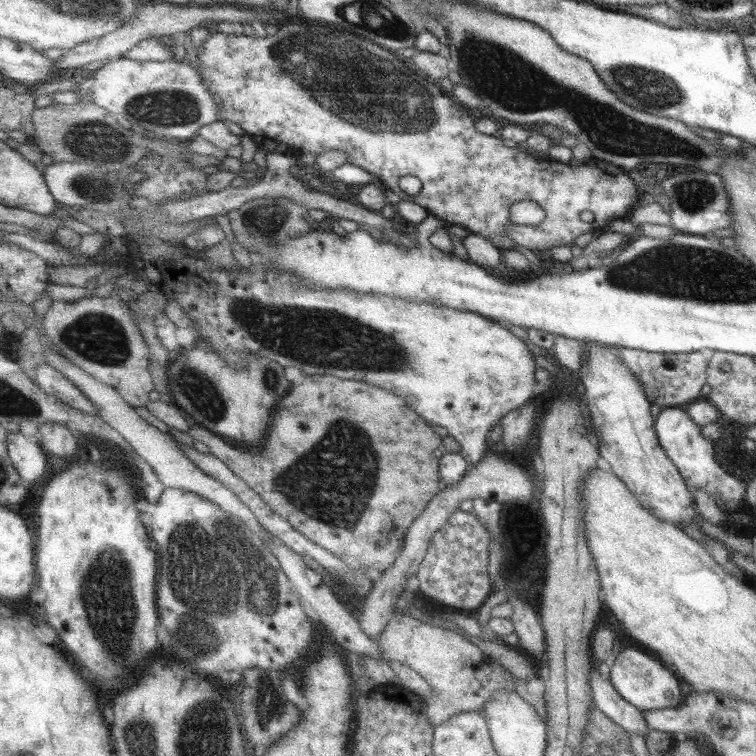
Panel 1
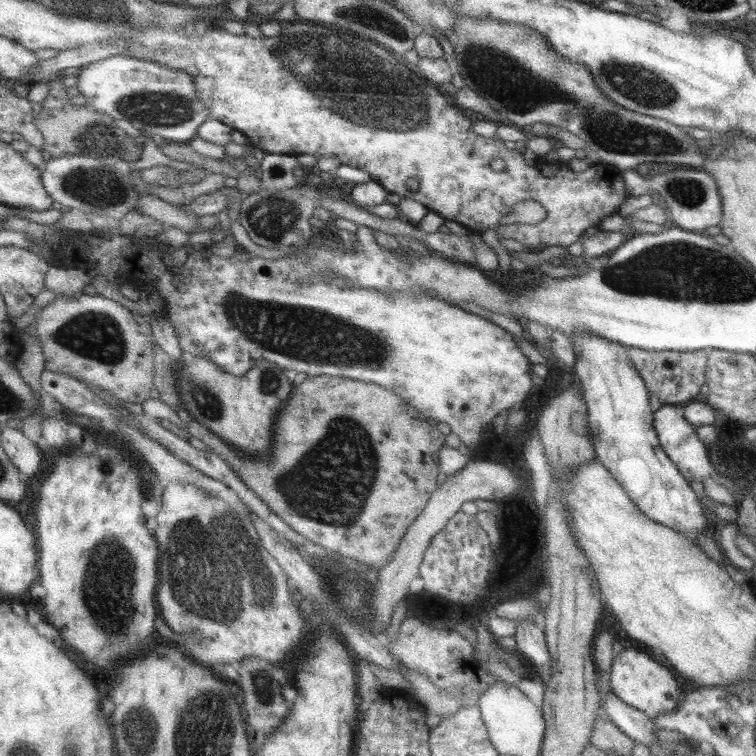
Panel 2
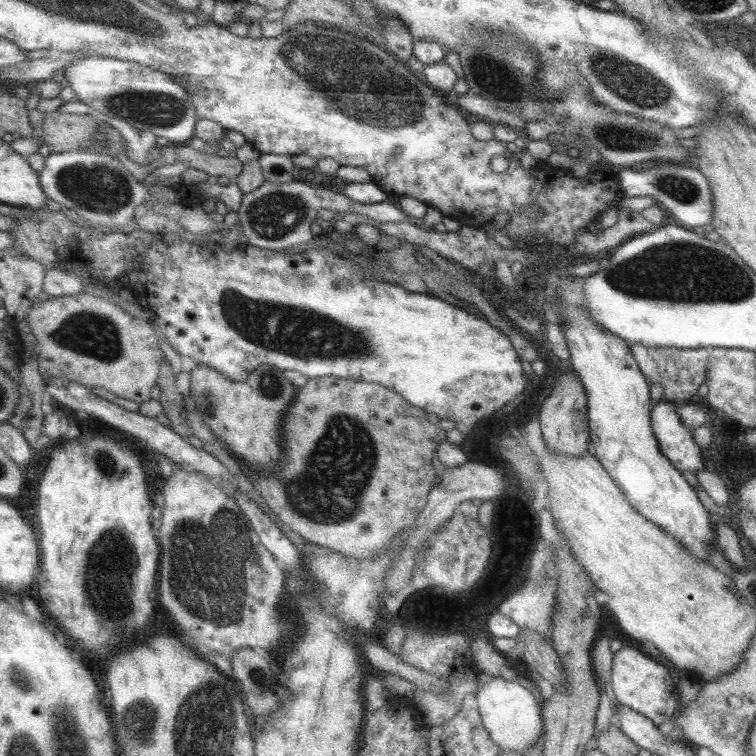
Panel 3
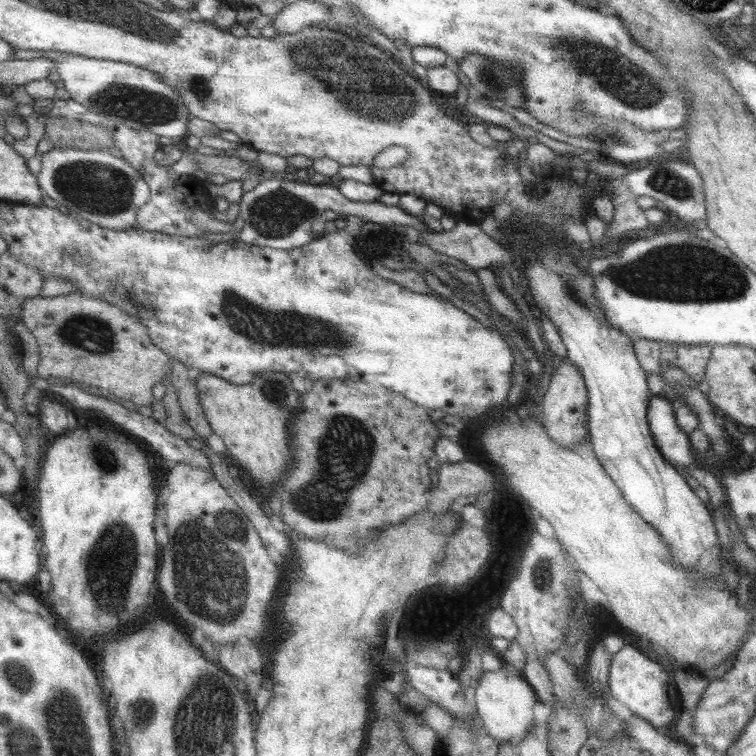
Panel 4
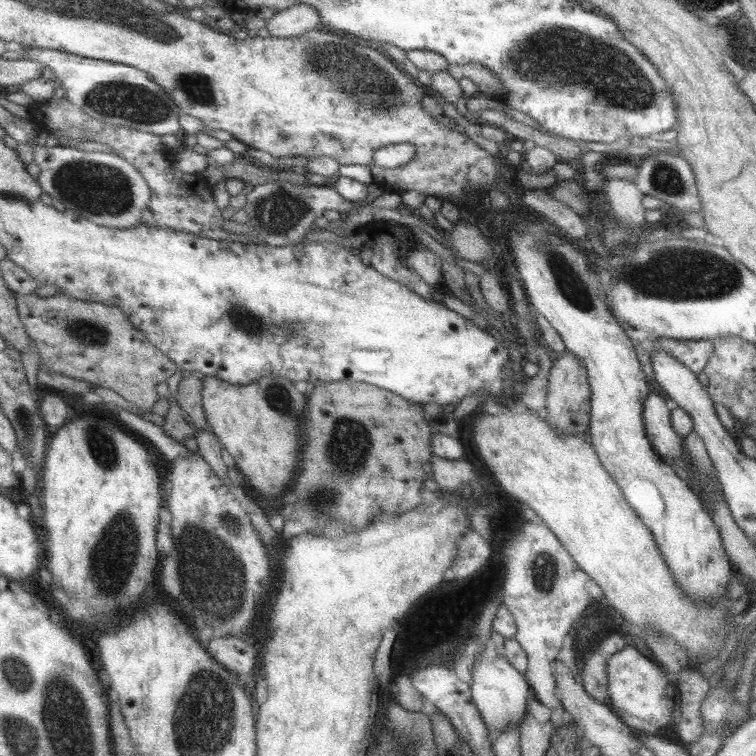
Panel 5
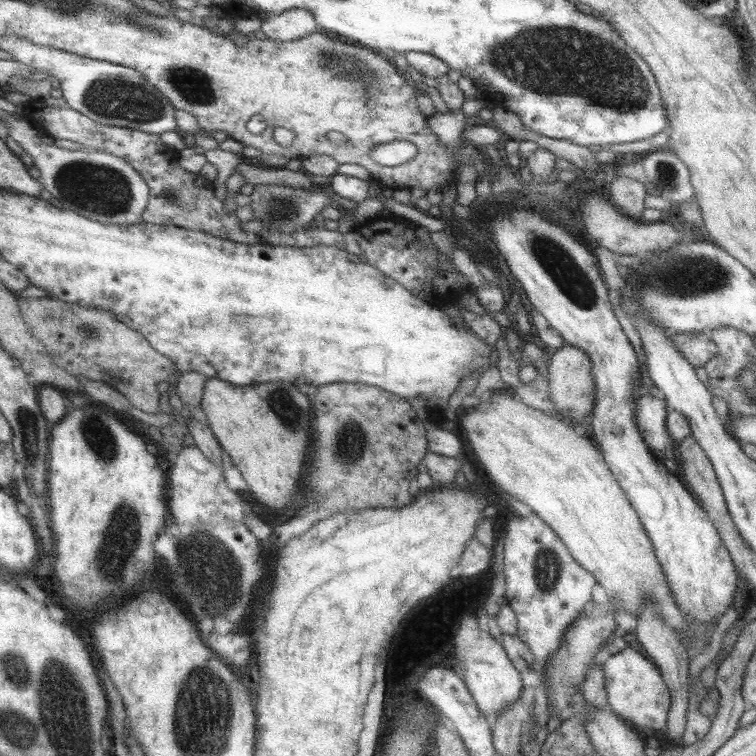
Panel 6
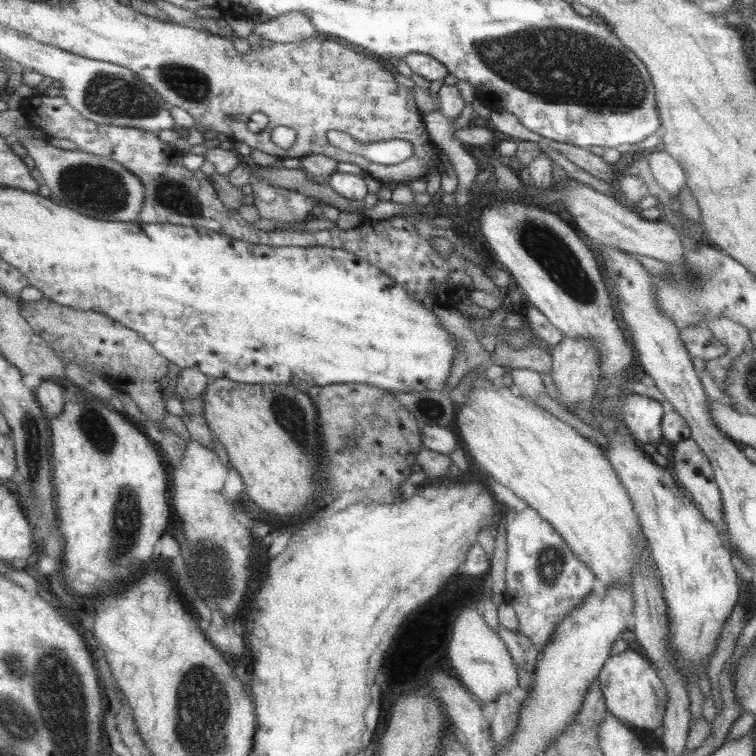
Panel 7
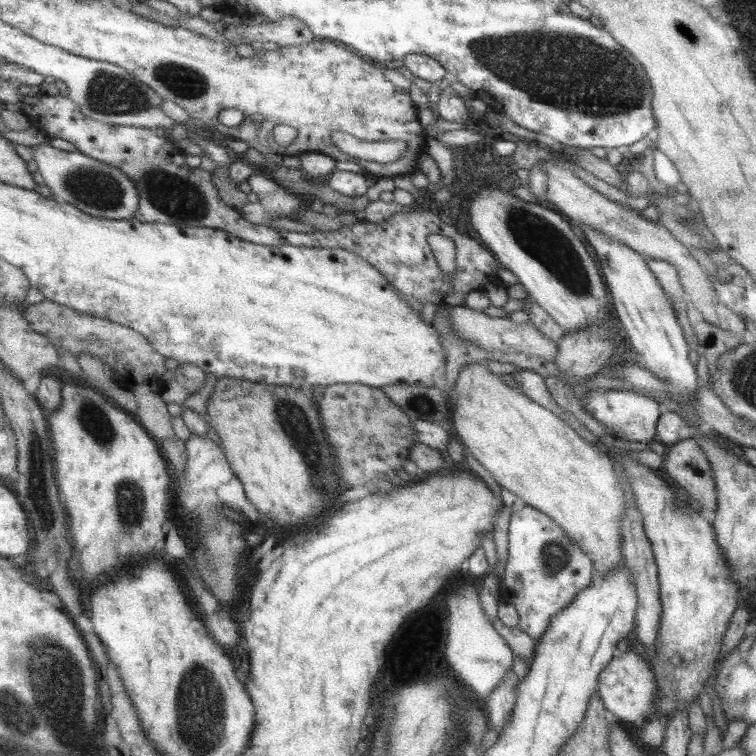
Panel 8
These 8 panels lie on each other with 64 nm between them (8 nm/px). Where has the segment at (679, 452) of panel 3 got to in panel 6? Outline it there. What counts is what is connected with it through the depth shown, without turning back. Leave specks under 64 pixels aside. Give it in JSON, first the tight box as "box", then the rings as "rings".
{"box":[636,392,677,450],"rings":[[[644,392],[636,408],[636,426],[639,427],[643,442],[651,450],[669,450],[677,442],[668,435],[665,426],[668,410],[665,400],[655,398]]]}

